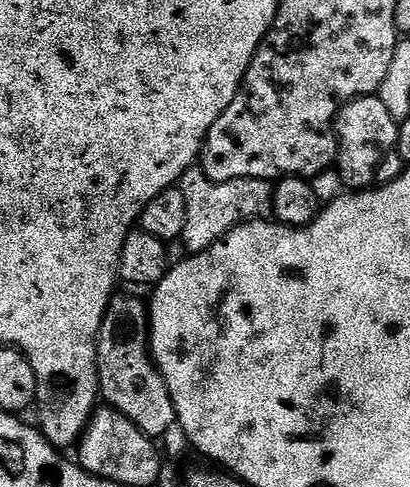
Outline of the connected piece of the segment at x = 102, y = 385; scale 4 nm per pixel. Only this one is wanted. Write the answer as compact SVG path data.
M116 295L107 307L101 322L97 342L99 363L99 391L110 407L116 408L133 426L137 426L152 438L160 438L176 427L173 398L165 386L163 376L151 358L151 333L149 308L135 296Z

